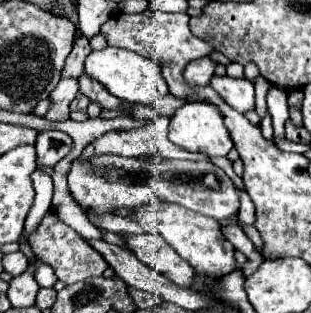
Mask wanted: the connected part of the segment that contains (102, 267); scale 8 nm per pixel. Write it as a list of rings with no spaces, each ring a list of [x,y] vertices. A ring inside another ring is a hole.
[[[48,211],[44,215],[38,229],[28,237],[28,243],[30,243],[32,251],[36,253],[36,257],[42,263],[50,265],[54,269],[54,273],[58,275],[58,279],[64,281],[66,285],[84,281],[88,277],[100,277],[108,267],[106,259],[96,249],[92,249],[90,243],[86,239],[82,239],[72,227],[62,223],[54,211]]]

